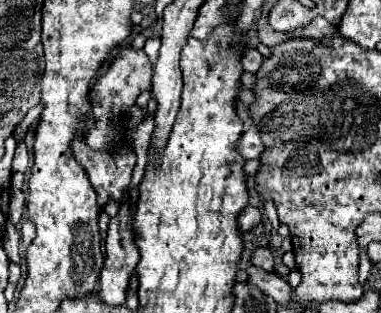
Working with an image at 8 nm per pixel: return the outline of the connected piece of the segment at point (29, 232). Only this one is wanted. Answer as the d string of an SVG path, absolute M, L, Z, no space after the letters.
M27 221L26 223L24 223L22 225L21 235L22 235L21 241L22 241L23 247L28 248L28 246L31 244L31 242L36 236L35 225L33 225L31 221Z

